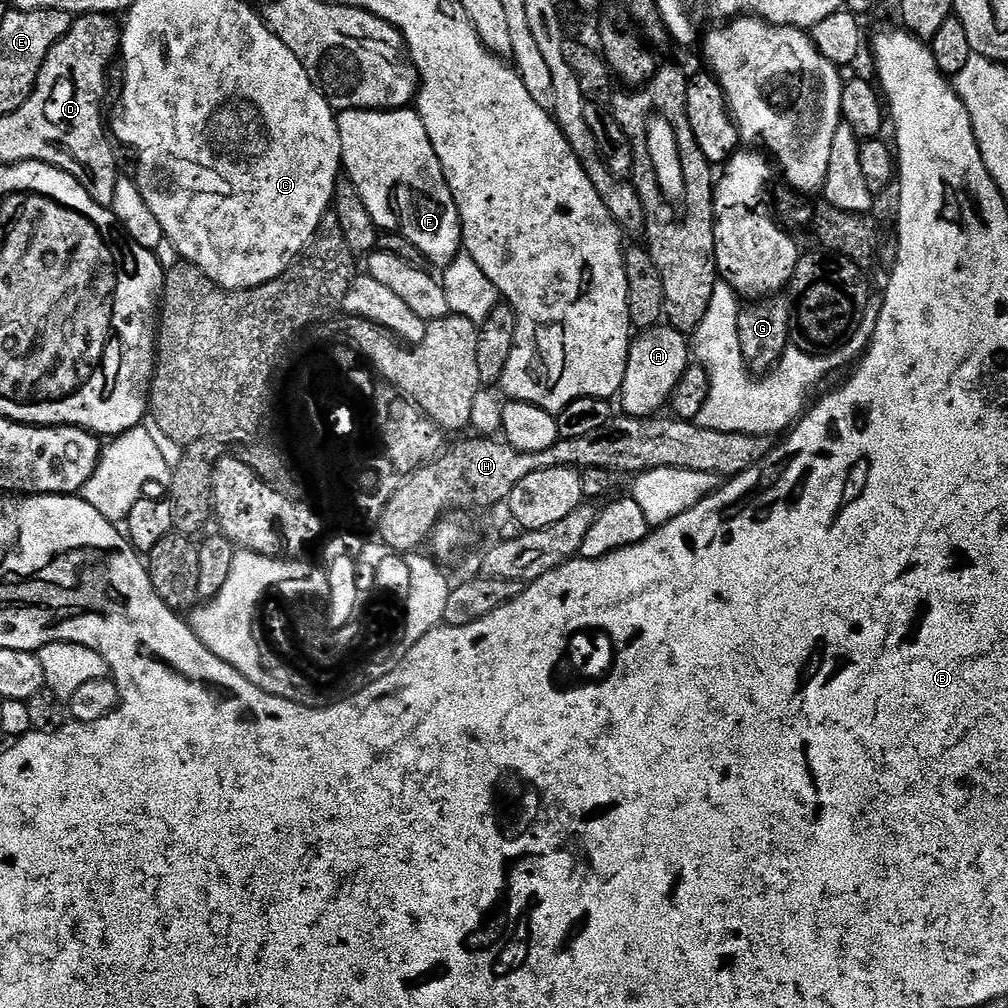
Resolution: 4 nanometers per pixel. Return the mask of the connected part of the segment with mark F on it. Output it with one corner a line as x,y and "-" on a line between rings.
411,107
394,108
391,110
373,110
370,108
345,108
337,115
336,125
342,142
342,168
347,179
354,182
358,194
362,194
362,202
366,202
366,210
370,210
370,218
374,218
377,229
388,232
401,232
426,259
432,264
447,266
452,259
462,251
462,237
460,234
460,215
458,206
454,202
454,194
446,182
446,174
442,170
442,162
438,162
438,154
434,154
434,146
430,142
430,134
426,134
426,126
422,122
420,113

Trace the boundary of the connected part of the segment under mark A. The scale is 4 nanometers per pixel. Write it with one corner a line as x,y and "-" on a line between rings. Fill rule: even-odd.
655,326
643,329
633,339
628,351
628,365
626,366
626,378
622,382
618,393
618,404
622,407
623,415
626,416
654,416
661,411
660,407
667,405
674,394
674,386
682,378
682,374
690,363
690,340
685,333
679,332
671,326

